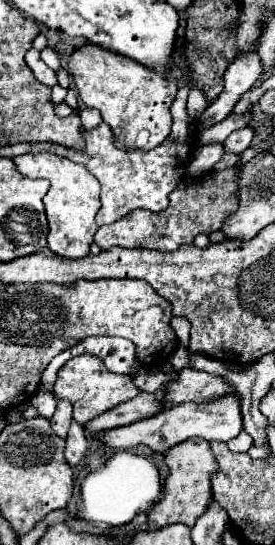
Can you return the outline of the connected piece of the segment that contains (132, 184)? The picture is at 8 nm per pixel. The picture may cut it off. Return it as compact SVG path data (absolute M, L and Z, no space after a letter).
M180 87L176 101L172 103L172 133L170 137L150 149L150 151L120 151L114 147L112 139L112 129L106 123L100 123L92 131L82 129L84 135L84 149L82 151L72 151L72 147L56 145L56 143L34 143L28 153L56 153L60 157L76 159L88 167L88 171L100 181L100 211L96 213L96 223L98 225L108 225L124 217L126 213L142 207L148 211L164 211L168 207L168 195L172 189L184 179L186 163L190 161L190 155L196 149L196 135L198 131L190 125L188 113L186 113L186 99L188 99L188 87Z

